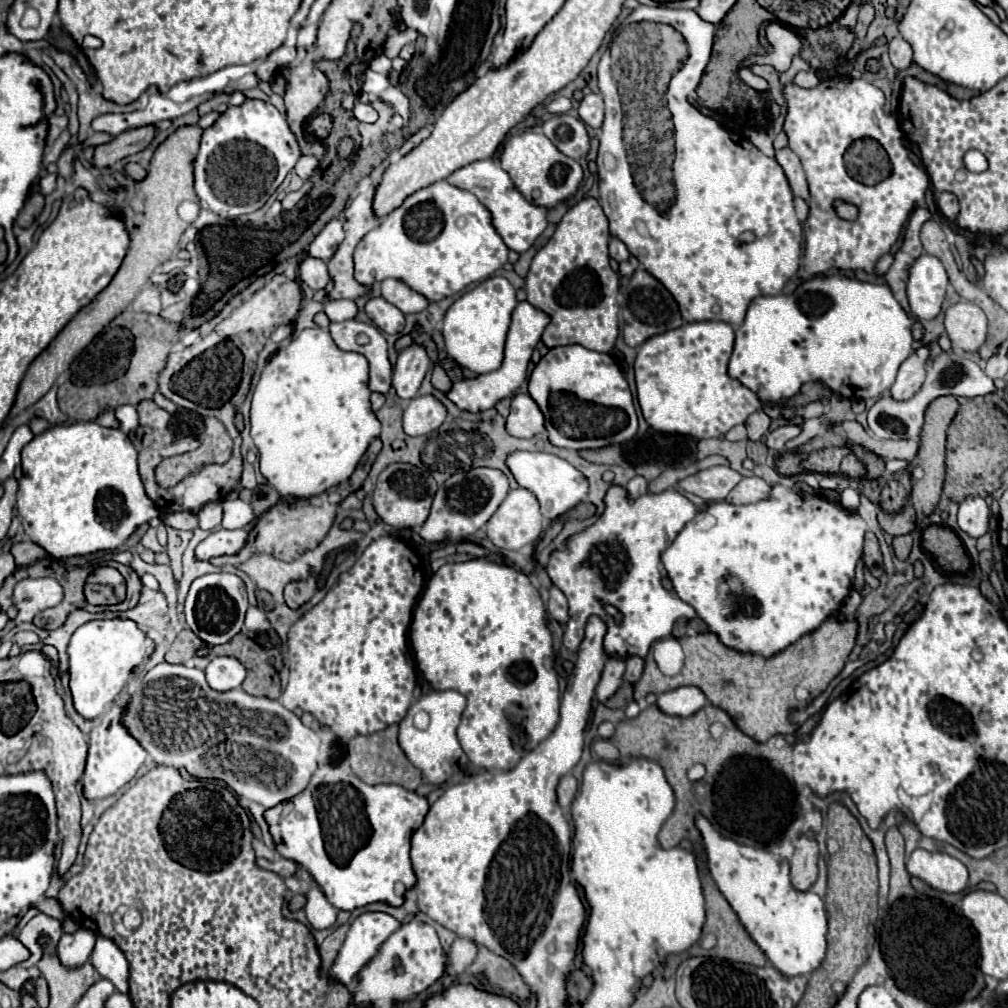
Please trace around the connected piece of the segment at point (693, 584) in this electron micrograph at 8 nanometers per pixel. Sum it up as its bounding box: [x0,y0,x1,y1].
[660,485,866,657]

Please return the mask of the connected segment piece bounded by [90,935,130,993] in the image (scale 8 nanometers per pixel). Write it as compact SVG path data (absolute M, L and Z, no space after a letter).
M104 935L96 937L96 947L90 955L90 963L104 977L110 979L120 993L128 993L128 961L112 939Z

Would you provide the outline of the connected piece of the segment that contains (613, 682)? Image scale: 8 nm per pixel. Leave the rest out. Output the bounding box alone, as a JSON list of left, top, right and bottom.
[596,657,624,701]

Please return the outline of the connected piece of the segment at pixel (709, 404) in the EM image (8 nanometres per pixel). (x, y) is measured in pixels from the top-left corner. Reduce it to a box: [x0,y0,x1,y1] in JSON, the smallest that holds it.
[636,321,762,439]

